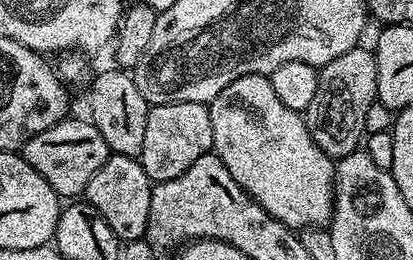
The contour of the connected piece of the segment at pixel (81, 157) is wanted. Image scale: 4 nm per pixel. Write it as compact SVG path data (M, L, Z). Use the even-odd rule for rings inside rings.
M89 119L57 121L52 127L48 127L48 131L32 135L32 139L28 139L20 150L20 156L57 191L59 198L62 199L74 199L85 194L88 179L92 179L92 175L96 175L96 171L104 167L110 154L108 143L104 143L104 135L100 135L94 122Z

